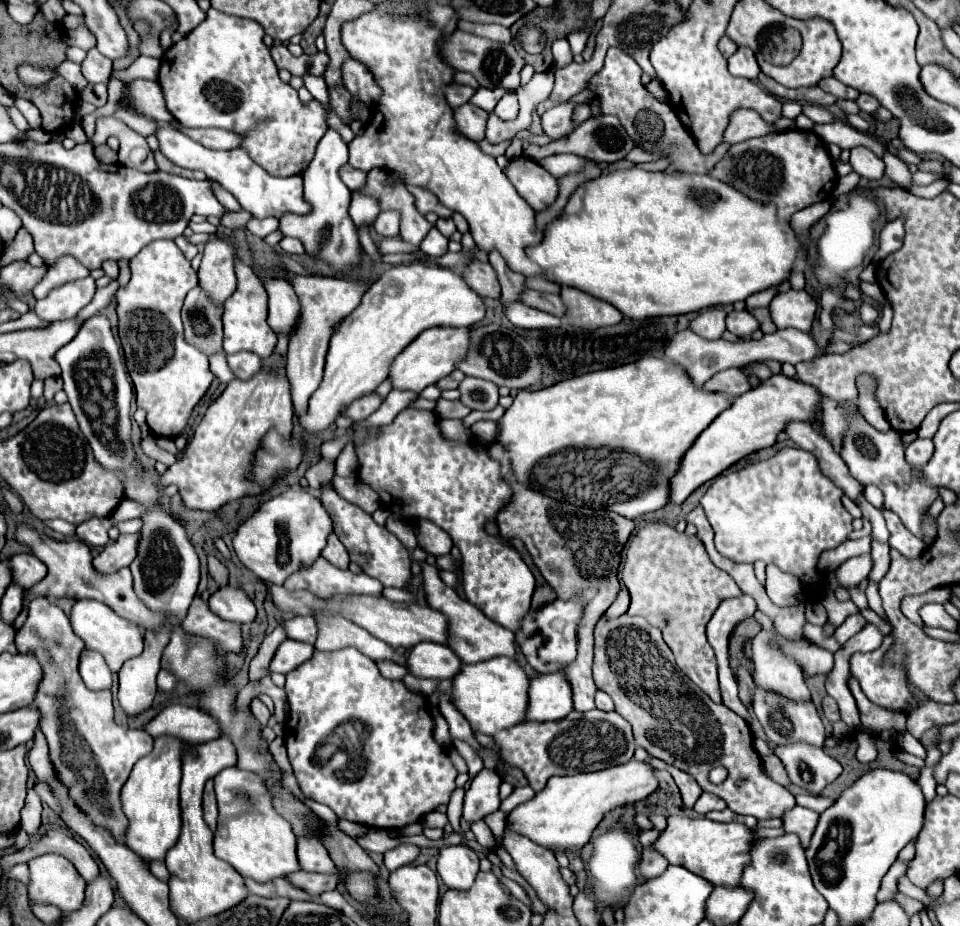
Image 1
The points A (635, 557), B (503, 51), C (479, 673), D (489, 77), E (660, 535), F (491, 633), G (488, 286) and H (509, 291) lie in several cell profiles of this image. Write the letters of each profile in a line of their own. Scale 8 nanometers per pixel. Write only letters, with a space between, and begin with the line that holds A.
A E
B D
C
F
G
H

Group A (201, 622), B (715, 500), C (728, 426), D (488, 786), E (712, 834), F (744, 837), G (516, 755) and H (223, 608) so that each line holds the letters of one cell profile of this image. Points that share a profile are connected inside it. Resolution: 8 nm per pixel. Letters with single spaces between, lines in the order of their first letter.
A
B
C
D
E F
G
H

